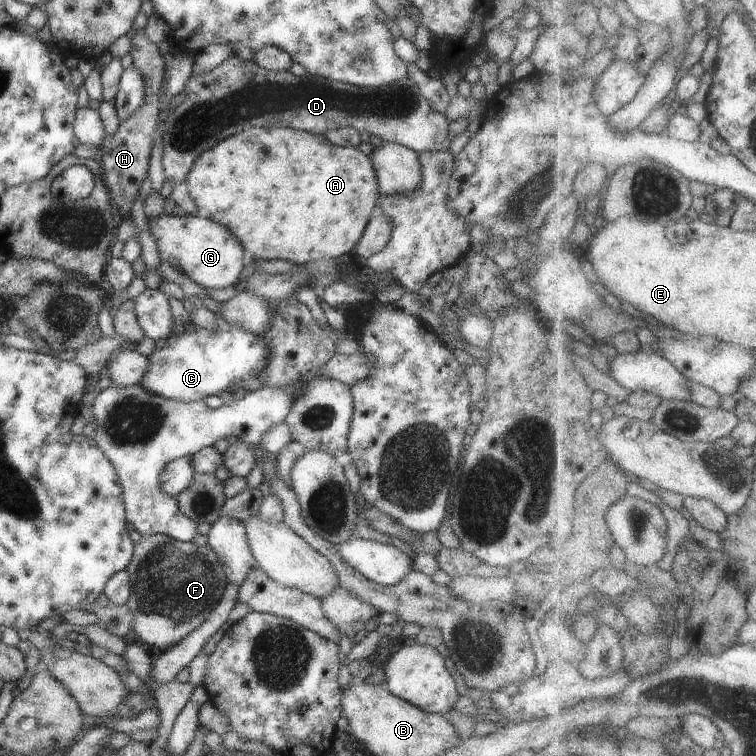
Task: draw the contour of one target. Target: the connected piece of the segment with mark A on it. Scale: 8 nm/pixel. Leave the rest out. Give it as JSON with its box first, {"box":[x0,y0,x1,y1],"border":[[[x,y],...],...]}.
{"box":[185,127,380,268],"border":[[[250,127],[242,133],[230,136],[216,144],[213,148],[203,151],[194,162],[193,168],[185,179],[189,196],[196,202],[197,216],[212,220],[228,228],[232,235],[241,243],[247,257],[254,260],[282,260],[290,262],[300,268],[309,262],[316,262],[323,258],[338,258],[350,253],[360,241],[368,222],[371,221],[373,209],[377,206],[380,191],[377,175],[365,147],[338,147],[333,146],[323,135],[314,135],[299,129],[279,127],[264,129]]]}

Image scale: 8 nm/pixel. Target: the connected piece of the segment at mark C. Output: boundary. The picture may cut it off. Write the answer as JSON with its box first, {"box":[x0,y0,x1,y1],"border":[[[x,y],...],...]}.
{"box":[140,315,271,401],"border":[[[216,315],[216,326],[214,330],[206,330],[196,325],[193,330],[186,326],[186,331],[182,336],[171,334],[167,339],[164,348],[157,348],[148,358],[150,360],[149,370],[140,385],[153,394],[161,395],[163,398],[176,401],[204,401],[208,396],[225,394],[232,384],[246,381],[251,377],[260,375],[261,371],[268,365],[271,358],[269,343],[262,335],[256,335],[246,331],[236,323],[232,323],[221,315]]]}

